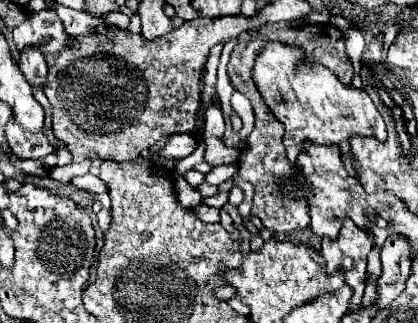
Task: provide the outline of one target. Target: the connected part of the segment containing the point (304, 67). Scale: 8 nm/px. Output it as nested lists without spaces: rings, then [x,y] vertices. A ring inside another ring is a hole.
[[[266,43],[254,61],[252,79],[264,97],[270,111],[284,123],[284,145],[290,163],[296,161],[302,141],[308,139],[320,145],[338,145],[352,135],[376,135],[386,141],[386,125],[366,91],[348,87],[324,65],[308,63],[304,49],[288,47],[284,43]],[[376,125],[376,131],[370,131]]]

